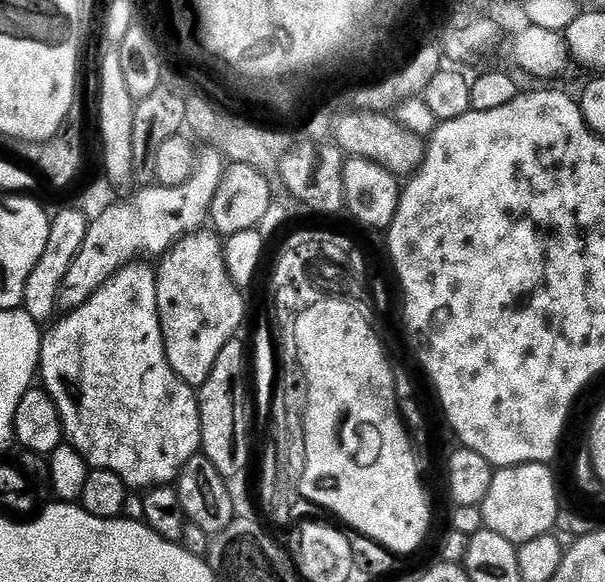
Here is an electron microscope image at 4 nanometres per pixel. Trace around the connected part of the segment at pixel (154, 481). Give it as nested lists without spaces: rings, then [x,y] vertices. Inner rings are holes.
[[[131,262],[123,268],[116,269],[116,273],[99,288],[91,298],[82,306],[71,309],[65,320],[57,319],[51,325],[52,329],[43,333],[40,341],[40,367],[39,379],[42,381],[44,391],[49,392],[58,406],[58,414],[64,423],[65,437],[73,448],[78,449],[84,455],[92,468],[110,470],[122,478],[122,482],[129,489],[149,490],[160,485],[171,485],[179,477],[180,471],[190,462],[190,458],[201,451],[200,446],[200,402],[197,393],[186,382],[182,382],[174,374],[170,362],[166,358],[164,349],[164,331],[160,328],[158,318],[158,306],[156,305],[156,268],[153,265]]]

